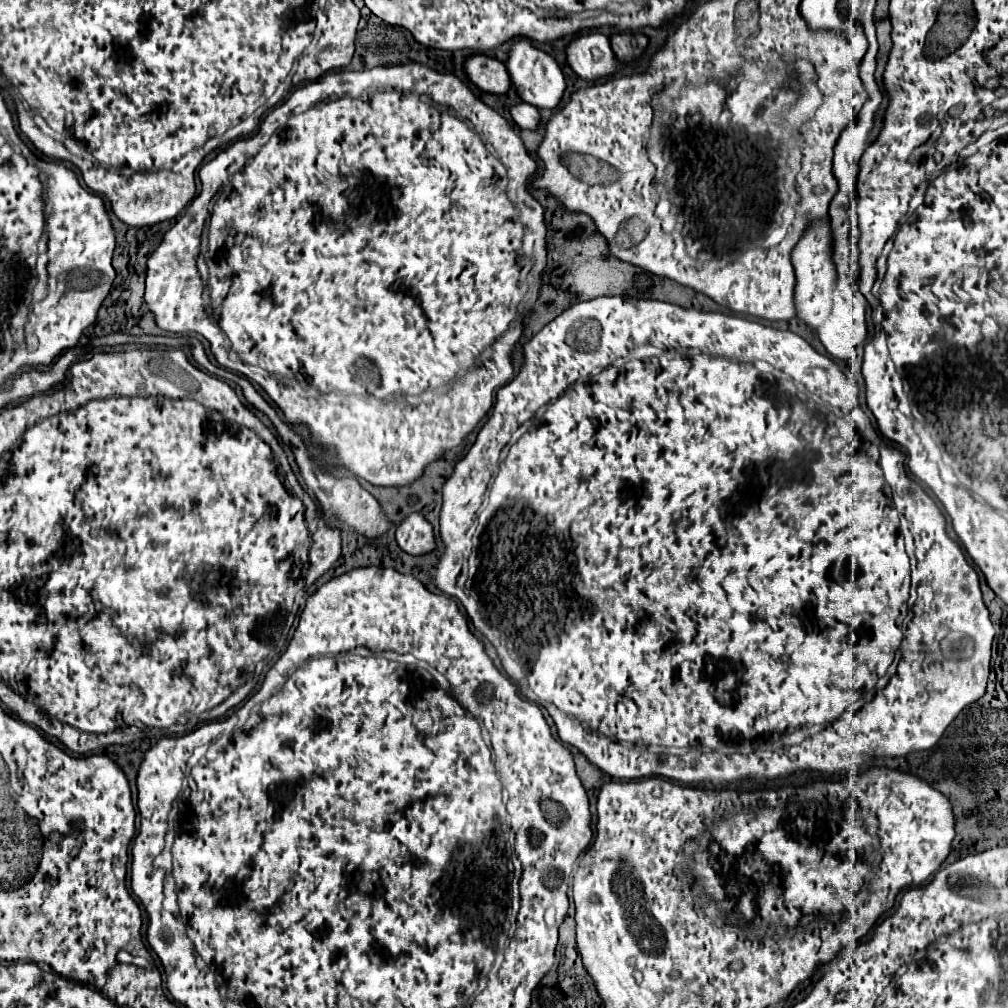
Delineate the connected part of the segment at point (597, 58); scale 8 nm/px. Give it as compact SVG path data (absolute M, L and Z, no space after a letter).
M587 33L573 39L567 47L567 61L585 81L597 81L617 71L615 53L609 39L601 33Z

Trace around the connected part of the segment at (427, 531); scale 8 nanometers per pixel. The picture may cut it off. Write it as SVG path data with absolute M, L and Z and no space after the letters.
M411 513L399 527L397 527L397 543L409 555L427 555L435 551L435 535L429 521L419 515Z

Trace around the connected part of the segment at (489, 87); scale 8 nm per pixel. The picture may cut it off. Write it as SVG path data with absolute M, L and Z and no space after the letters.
M473 55L465 61L465 71L469 79L483 91L503 95L511 89L511 79L507 75L505 63L485 57L485 55Z

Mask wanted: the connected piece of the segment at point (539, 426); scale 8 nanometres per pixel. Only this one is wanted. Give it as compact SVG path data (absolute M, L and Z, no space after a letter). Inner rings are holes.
M597 297L597 299L591 299L591 301L583 301L583 303L577 303L577 305L573 305L573 307L569 307L569 309L567 309L567 311L563 311L563 313L561 313L561 315L559 315L559 317L557 317L557 319L553 319L553 321L551 321L551 323L549 323L549 325L545 325L545 327L543 327L543 329L541 329L541 331L539 331L539 333L537 333L537 335L535 335L535 337L533 337L533 339L531 339L531 341L529 341L529 343L525 343L525 347L523 347L523 353L525 353L525 363L523 363L523 367L521 367L521 371L519 371L519 375L517 375L517 377L515 377L515 379L513 379L513 381L511 381L511 383L507 383L507 385L503 385L503 387L501 387L501 389L499 389L499 393L497 393L497 401L495 401L495 405L493 405L493 413L491 413L491 417L489 417L489 419L487 419L487 423L485 423L485 425L483 425L483 429L481 429L481 431L479 431L479 435L477 435L477 441L475 441L475 445L473 445L473 447L471 447L471 449L469 449L469 453L467 453L467 455L465 455L465 457L463 457L463 459L461 459L461 461L459 461L459 463L457 463L457 465L455 465L455 471L453 471L453 475L451 475L451 477L449 477L449 479L447 479L447 483L445 483L445 485L443 485L443 507L441 507L441 537L443 537L443 543L445 543L445 553L443 553L443 557L441 557L441 561L439 561L439 565L437 565L437 587L439 587L439 589L441 589L441 591L443 591L443 593L447 593L447 595L449 595L449 596L451 596L451 597L453 597L453 598L455 598L455 599L457 599L457 600L458 600L458 601L459 601L459 602L460 602L460 603L461 603L461 604L462 604L462 605L463 605L463 606L464 606L464 608L465 608L465 610L466 610L466 615L467 615L467 617L468 617L468 618L469 618L469 619L470 619L470 620L471 620L471 621L472 621L472 623L473 623L473 625L474 625L474 627L475 627L475 629L476 629L476 630L477 630L477 631L479 631L479 633L481 633L481 635L485 635L485 637L487 637L487 639L489 639L489 641L491 641L491 643L493 643L493 647L495 647L495 649L497 649L497 653L499 653L499 657L501 657L501 661L503 661L503 667L505 667L505 671L507 671L507 669L509 669L509 673L511 673L511 675L513 675L513 677L515 677L515 679L517 679L517 683L519 683L519 685L521 685L521 691L520 691L520 693L521 693L521 694L522 694L522 695L523 695L523 696L525 696L525 697L526 697L526 698L527 698L527 699L528 699L528 700L530 700L530 701L535 701L535 703L536 703L536 704L537 704L537 705L539 705L539 706L543 706L543 707L545 707L545 709L547 709L547 711L549 711L549 715L551 715L551 719L553 719L553 721L555 721L555 725L557 725L557 731L559 731L559 739L561 739L561 741L563 741L563 743L567 743L567 745L573 745L573 747L577 747L577 749L579 749L579 751L581 751L581 753L583 753L583 755L585 755L585 757L587 757L587 759L589 759L589 761L591 761L591 763L593 763L593 765L597 765L597 767L599 767L599 769L601 769L601 771L605 771L605 773L607 773L607 775L611 775L611 777L619 777L619 779L641 779L641 777L653 777L653 775L661 775L661 777L667 777L667 779L675 779L675 781L681 781L681 783L703 783L703 781L707 781L707 783L711 783L711 785L715 785L715 787L727 787L727 785L731 785L731 783L735 783L735 781L739 781L739 779L753 779L753 781L755 781L755 783L761 783L761 781L765 781L765 779L775 779L775 777L781 777L781 775L791 775L791 773L793 773L793 771L801 771L801 769L815 769L815 771L821 771L821 773L828 773L828 774L825 774L825 775L828 775L828 776L839 776L839 777L843 777L843 775L847 775L847 773L849 773L849 771L851 771L851 769L861 769L861 767L863 767L863 765L865 765L865 763L867 763L867 759L869 759L869 757L901 757L901 755L907 755L907 753L913 753L913 751L921 751L921 749L931 749L931 747L933 747L933 745L935 745L935 743L937 743L937 741L939 741L939 737L941 737L941 735L943 735L943 731L945 731L945 729L947 729L947 727L949 727L949 723L951 723L951 721L953 721L953 719L955 719L955 717L957 717L957 715L959 715L959 711L961 711L961 709L965 709L965 707L967 707L967 705L971 705L971 703L975 703L975 701L977 701L977 699L979 699L979 697L983 697L983 693L985 693L985 685L987 685L987 677L989 677L989 674L990 674L990 669L991 669L991 668L990 668L990 663L991 663L991 643L993 643L993 625L991 625L991 619L989 619L989 611L987 611L987 607L985 607L985 603L983 603L983 599L981 599L981 589L979 589L979 576L978 576L978 574L977 574L977 572L976 572L976 571L975 571L975 569L974 569L974 568L973 568L973 567L972 567L972 566L971 566L971 565L970 565L970 564L969 564L969 562L968 562L968 561L967 561L967 559L966 559L966 557L967 557L967 556L966 556L966 555L965 555L965 553L966 553L966 551L965 551L965 550L964 550L964 548L965 548L965 545L963 545L963 541L961 541L961 539L959 539L959 535L957 535L957 540L954 540L954 539L952 539L952 538L951 538L951 537L950 537L950 536L949 536L949 535L948 535L948 533L947 533L947 530L948 530L948 529L947 529L947 528L949 528L949 527L950 527L950 528L951 528L951 527L952 527L952 528L953 528L953 523L951 523L951 517L949 517L949 513L947 513L947 511L945 511L945 507L944 507L944 508L943 508L943 503L941 503L941 501L939 501L939 499L937 499L937 495L935 495L935 493L933 493L933 491L931 491L931 489L929 489L929 487L927 487L927 485L925 485L925 483L923 483L923 481L921 481L921 479L917 479L917 477L915 477L915 475L913 475L913 473L911 473L911 469L909 469L909 461L907 461L907 457L909 457L909 455L907 455L907 449L905 449L905 447L903 447L903 448L904 448L904 450L905 450L905 453L906 453L906 454L905 454L905 453L904 453L904 451L903 451L903 450L901 450L901 445L899 445L899 446L900 446L900 450L899 450L899 449L895 449L895 447L891 447L891 445L887 445L887 443L883 443L883 459L881 459L881 463L883 463L883 471L885 471L885 479L883 479L883 471L881 471L881 465L879 465L879 447L877 447L877 445L875 445L875 443L867 443L867 441L865 441L865 439L861 439L861 438L859 438L859 437L860 437L860 436L859 436L859 433L858 433L858 432L860 432L860 435L863 435L863 437L864 437L864 438L866 438L866 437L870 437L870 439L872 439L872 438L874 438L874 437L875 437L875 436L876 436L876 433L875 433L875 431L874 431L874 428L873 428L873 427L872 427L872 425L868 425L868 424L870 424L870 423L871 423L871 422L870 422L870 419L869 419L869 417L868 417L868 415L867 415L867 414L866 414L866 413L865 413L865 412L864 412L864 411L863 411L863 409L862 409L862 408L861 408L861 406L860 406L860 404L859 404L859 388L858 388L858 384L857 384L857 381L854 381L854 380L853 380L853 378L852 378L852 379L851 379L851 381L847 381L847 377L845 377L845 375L843 375L843 371L841 371L841 368L840 368L840 367L839 367L839 366L838 366L838 365L837 365L837 364L836 364L836 363L835 363L835 362L834 362L834 361L833 361L833 360L832 360L832 359L831 359L831 358L830 358L830 357L829 357L829 356L826 356L826 355L819 355L819 353L817 353L817 351L815 351L815 349L813 349L813 347L811 347L811 345L809 345L809 343L807 343L807 341L805 341L805 339L803 339L803 337L799 337L799 335L795 335L795 333L791 333L791 331L779 331L779 329L773 329L773 327L765 327L765 325L761 325L761 323L757 323L757 321L751 321L751 319L745 319L745 317L737 317L737 315L723 315L723 313L703 313L703 311L695 311L695 309L683 309L683 307L679 307L679 305L673 305L673 303L663 303L663 301L653 301L653 299L633 299L633 297ZM543 403L551 403L551 405L549 405L549 407L547 407L547 411L545 411L545 413L543 413L543 417L541 417L541 419L539 419L539 421L535 421L535 423L533 423L533 422L531 422L531 421L532 421L532 420L533 420L533 419L534 419L534 417L535 417L535 414L536 414L536 412L537 412L537 409L539 409L539 407L543 407ZM747 437L753 437L753 443L747 443ZM765 451L767 451L767 459L755 459L755 455L757 455L757 453L765 453ZM481 509L483 509L483 511L481 511L481 515L479 515L479 525L477 525L477 533L479 533L479 545L477 545L477 559L479 559L479 569L477 569L477 573L475 573L475 575L473 575L473 577L471 577L471 583L469 583L469 587L467 587L467 589L466 589L466 588L464 588L464 587L463 587L463 586L465 586L465 582L466 582L466 581L467 581L467 579L468 579L468 570L469 570L469 565L468 565L468 557L469 557L469 556L470 556L470 554L471 554L471 552L472 552L472 548L473 548L473 543L472 543L472 538L473 538L473 535L474 535L474 532L475 532L475 531L476 531L476 528L475 528L475 527L476 527L476 524L475 524L475 520L474 520L474 519L475 519L475 518L476 518L476 517L477 517L477 515L478 515L478 514L479 514L479 512L480 512L480 510L481 510ZM909 596L910 596L910 598L909 598L909 599L908 599L908 600L915 600L915 602L914 602L914 603L913 603L913 604L912 604L912 605L911 605L911 606L910 606L910 607L909 607L909 612L911 612L911 613L910 613L910 617L909 617L909 618L908 618L908 619L904 619L904 622L903 622L903 609L905 609L905 603L907 603L907 597L909 597ZM908 622L909 622L909 625L907 625L907 633L905 633L905 637L903 637L903 629L901 629L901 623L903 623L903 624L908 624ZM953 651L971 651L971 655L955 655L955 657L953 657ZM715 659L717 659L717 691L715 691ZM731 739L735 739L735 753L733 753L733 755L721 755L721 753L717 753L717 751L715 751L715 749L719 749L719 747L721 747L721 743L729 743L729 741L731 741ZM699 743L701 743L701 745L705 745L705 747L709 747L709 749L713 749L713 751L709 751L709 753L701 753L701 751L697 751L697 749L695 749L695 747L697 747L697 745L699 745ZM651 745L661 745L661 747L689 747L689 749L687 749L687 753L685 753L685 755L683 755L683 757L681 757L681 755L671 755L671 753L667 753L667 755L657 755L657 753L653 753L653 751L649 751L649 747L651 747Z

